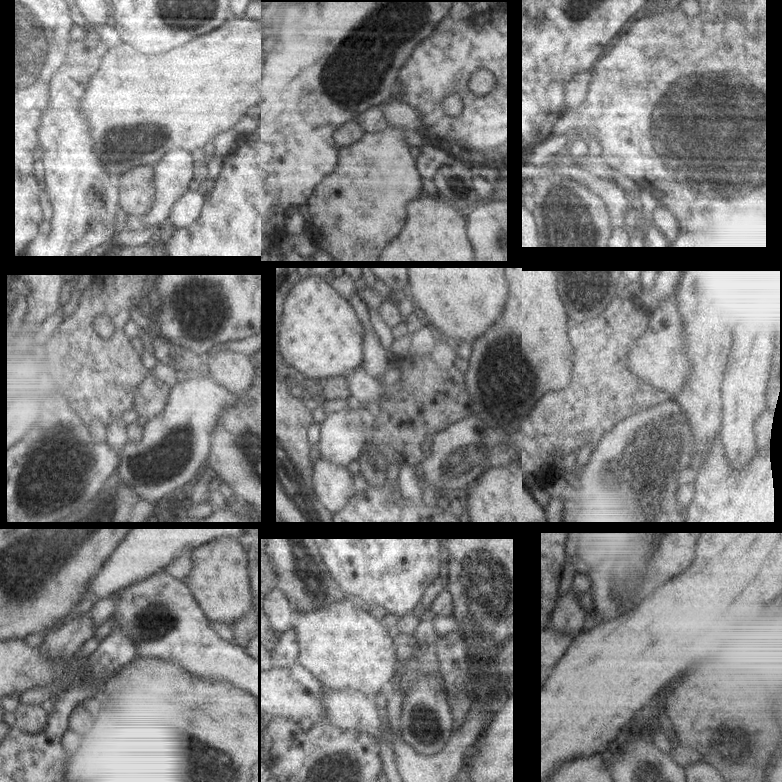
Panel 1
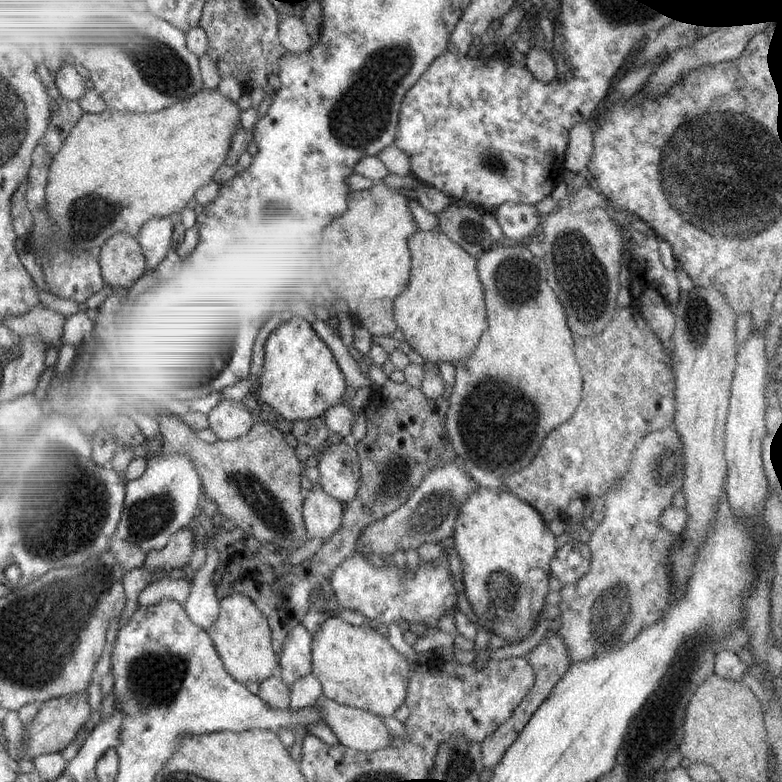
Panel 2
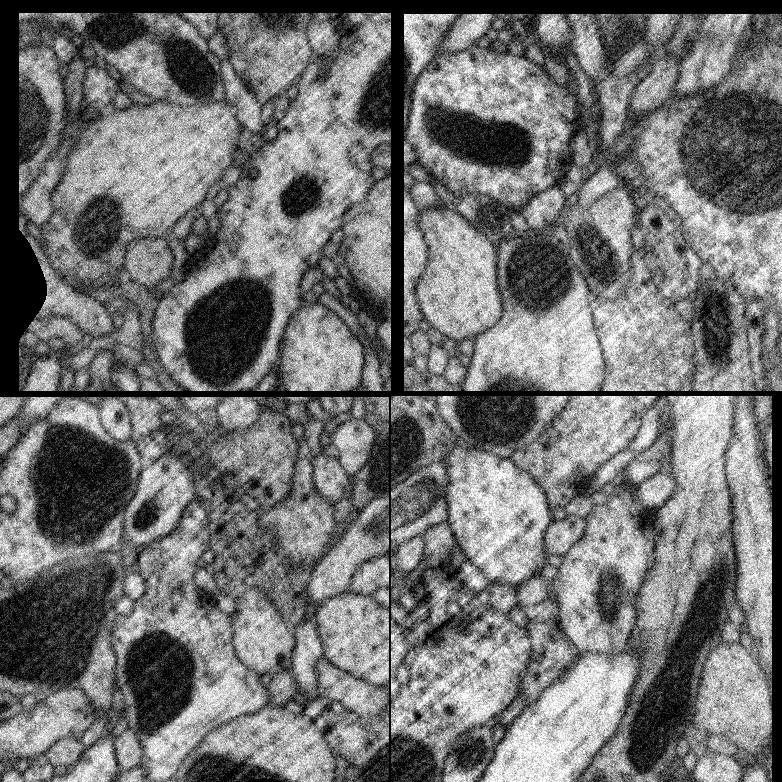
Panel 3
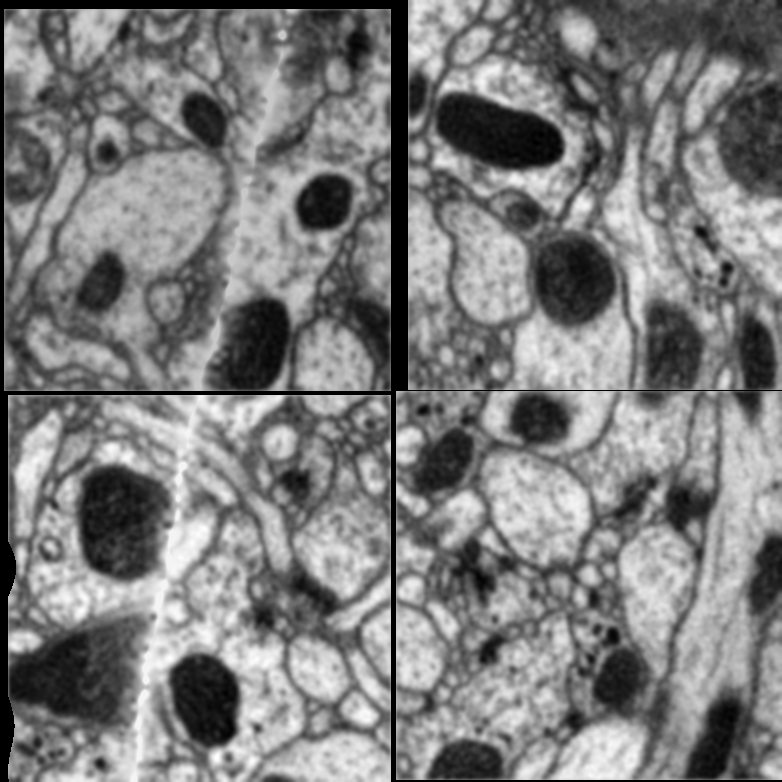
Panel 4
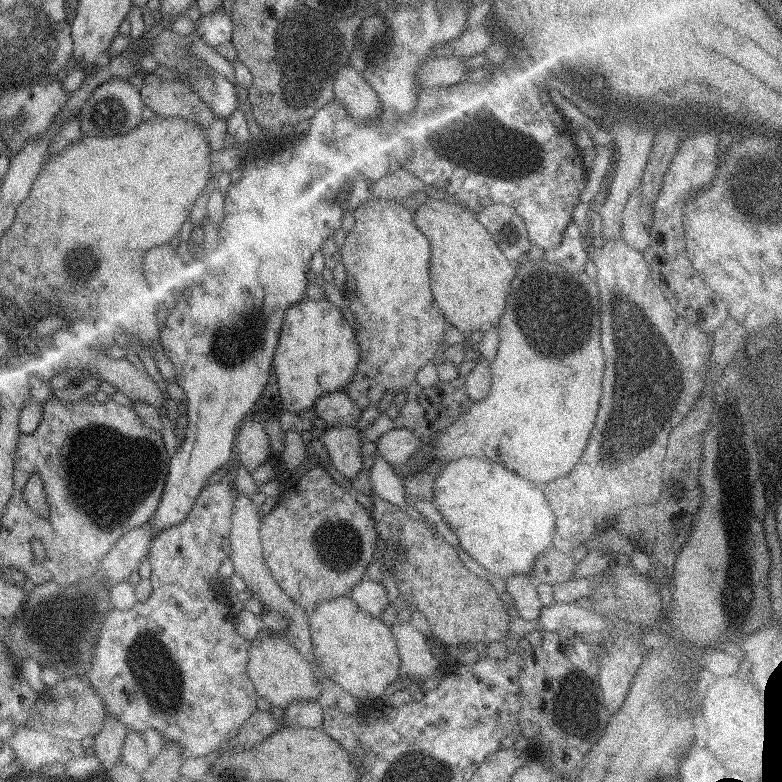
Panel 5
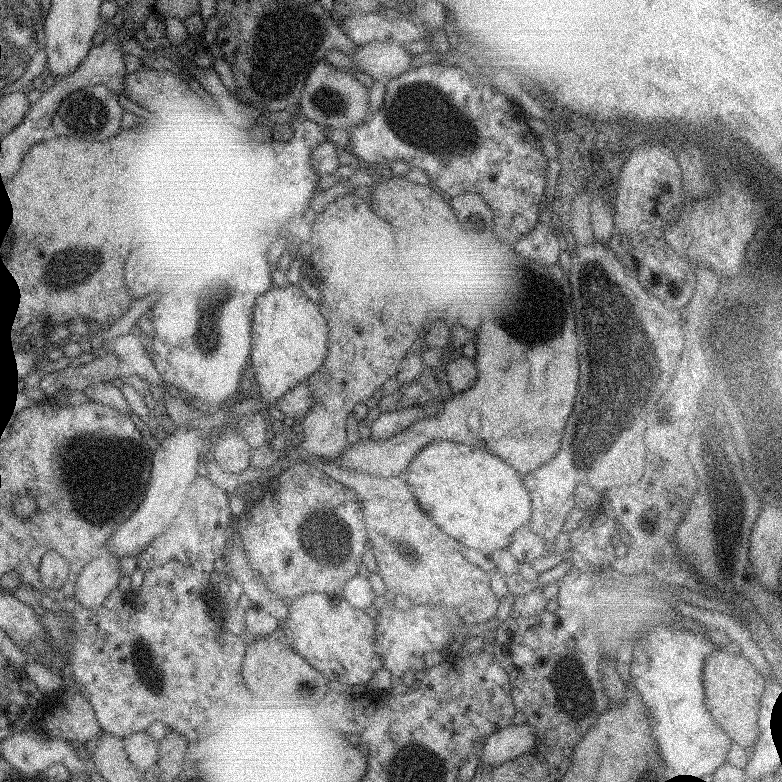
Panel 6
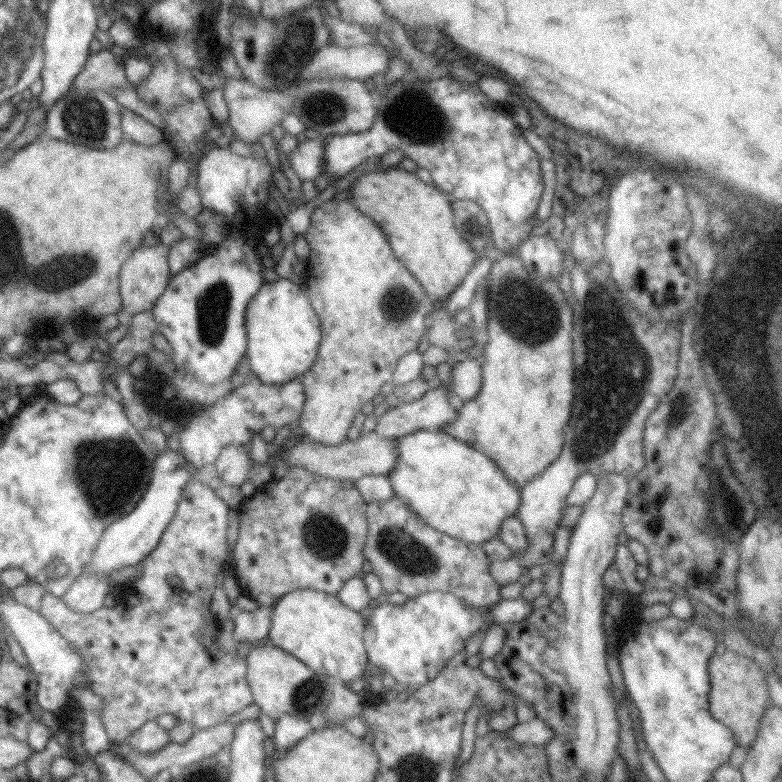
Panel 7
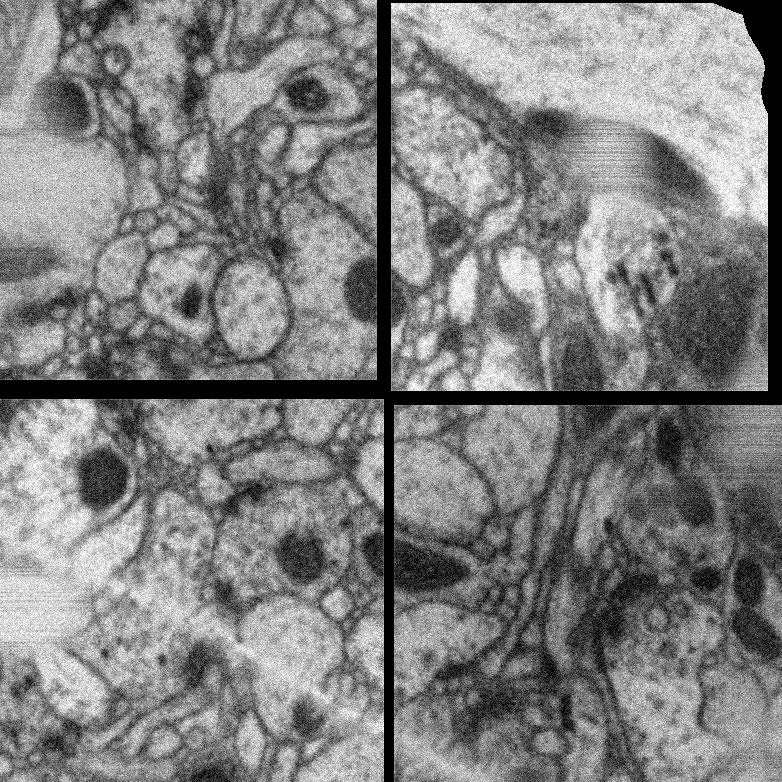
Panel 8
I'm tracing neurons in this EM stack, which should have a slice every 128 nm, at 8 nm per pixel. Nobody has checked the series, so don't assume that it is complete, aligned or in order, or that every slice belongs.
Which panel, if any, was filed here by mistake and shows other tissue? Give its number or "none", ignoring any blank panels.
none

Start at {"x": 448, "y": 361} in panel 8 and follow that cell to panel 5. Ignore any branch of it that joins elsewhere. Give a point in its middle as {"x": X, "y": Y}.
{"x": 397, "y": 446}

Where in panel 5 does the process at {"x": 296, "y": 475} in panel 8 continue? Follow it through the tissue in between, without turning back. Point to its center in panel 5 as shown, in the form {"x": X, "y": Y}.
{"x": 546, "y": 381}

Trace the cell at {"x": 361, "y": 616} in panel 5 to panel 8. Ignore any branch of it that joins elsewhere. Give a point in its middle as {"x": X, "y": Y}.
{"x": 297, "y": 636}

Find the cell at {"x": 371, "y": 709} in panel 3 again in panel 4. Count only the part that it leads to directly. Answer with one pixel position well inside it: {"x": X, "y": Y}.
{"x": 406, "y": 703}

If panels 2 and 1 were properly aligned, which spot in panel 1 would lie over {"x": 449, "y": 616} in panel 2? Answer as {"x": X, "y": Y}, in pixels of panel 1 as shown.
{"x": 427, "y": 593}

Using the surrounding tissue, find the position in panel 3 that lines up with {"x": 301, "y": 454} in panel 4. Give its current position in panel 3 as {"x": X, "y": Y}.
{"x": 255, "y": 434}

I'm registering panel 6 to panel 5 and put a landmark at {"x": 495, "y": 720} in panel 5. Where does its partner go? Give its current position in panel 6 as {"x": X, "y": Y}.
{"x": 490, "y": 704}

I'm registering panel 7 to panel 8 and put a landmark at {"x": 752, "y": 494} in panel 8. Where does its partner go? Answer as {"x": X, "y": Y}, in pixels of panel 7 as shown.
{"x": 758, "y": 484}

